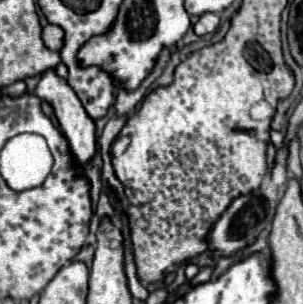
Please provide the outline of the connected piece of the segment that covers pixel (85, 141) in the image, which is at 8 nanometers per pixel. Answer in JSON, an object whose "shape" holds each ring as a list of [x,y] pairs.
{"shape":[[[53,71],[43,73],[43,77],[41,77],[41,81],[39,81],[37,89],[35,89],[35,95],[45,99],[53,107],[55,117],[59,121],[59,129],[61,129],[63,137],[67,139],[67,147],[69,147],[69,155],[71,155],[73,165],[85,167],[97,153],[97,135],[95,135],[95,123],[87,115],[87,111],[83,109],[79,97],[73,93],[73,89],[67,85],[67,81],[57,77]]]}

